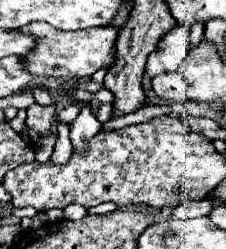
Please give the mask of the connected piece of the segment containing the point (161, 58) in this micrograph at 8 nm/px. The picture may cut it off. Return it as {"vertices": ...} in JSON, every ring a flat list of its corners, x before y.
{"vertices":[[175,26,171,32,167,32,155,52,151,52,151,56,147,58,147,70,145,74,149,78,163,74,163,72,175,72,181,62,185,60,189,52,189,28,187,26]]}

